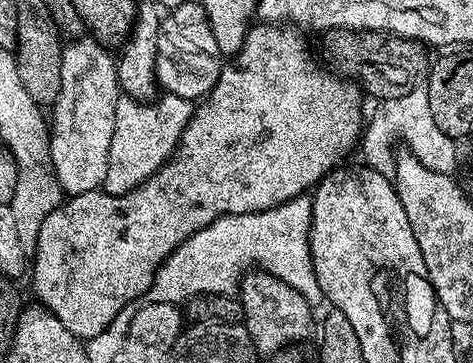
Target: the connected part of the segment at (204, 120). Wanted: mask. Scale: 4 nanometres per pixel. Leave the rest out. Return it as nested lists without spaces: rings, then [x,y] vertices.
[[[280,24],[253,25],[245,36],[241,50],[223,63],[220,79],[214,84],[212,91],[193,109],[192,118],[182,132],[176,153],[159,170],[151,173],[141,186],[135,186],[125,194],[108,194],[103,188],[73,194],[46,216],[34,247],[36,255],[32,258],[32,290],[36,293],[35,301],[54,316],[58,316],[58,320],[62,320],[62,324],[66,324],[66,328],[70,328],[76,338],[87,340],[98,336],[98,332],[105,330],[110,320],[118,316],[118,312],[129,309],[137,300],[143,299],[152,287],[152,281],[161,264],[171,257],[172,251],[191,234],[197,234],[210,223],[217,222],[223,214],[256,214],[260,210],[281,206],[292,198],[307,195],[331,170],[337,169],[345,161],[343,158],[352,149],[357,149],[366,126],[366,114],[360,111],[362,91],[355,82],[342,78],[339,74],[325,72],[321,63],[314,57],[313,51],[312,54],[308,51],[308,42],[303,37],[307,38],[299,29],[285,28]]]

